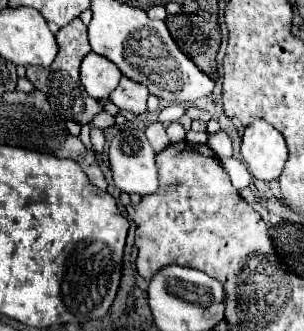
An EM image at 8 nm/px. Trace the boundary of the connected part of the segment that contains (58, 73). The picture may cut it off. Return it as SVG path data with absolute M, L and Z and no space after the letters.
M77 17L69 25L61 27L59 33L55 35L55 39L57 39L57 45L59 45L59 53L57 53L55 61L49 67L27 67L27 79L35 85L35 89L39 89L41 93L47 95L47 101L65 119L71 119L79 125L91 123L93 115L99 111L97 101L87 95L87 91L83 89L81 79L79 79L79 65L81 65L83 57L91 51L89 41L87 41L87 25Z

